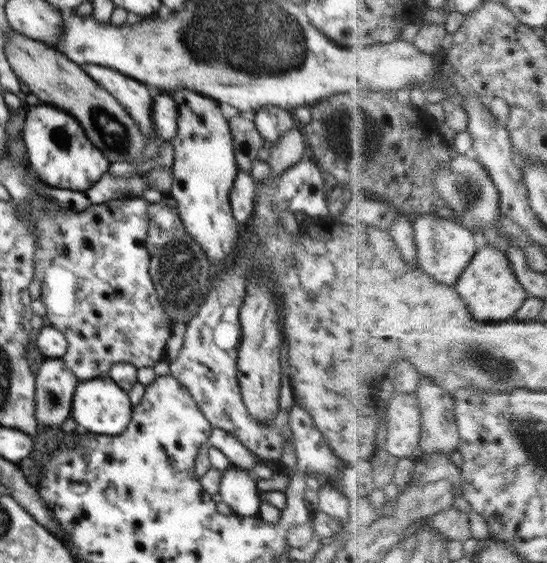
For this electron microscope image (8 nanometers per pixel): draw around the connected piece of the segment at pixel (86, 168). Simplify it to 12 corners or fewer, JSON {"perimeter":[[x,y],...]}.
{"perimeter":[[30,106],[21,133],[41,183],[78,192],[110,161],[66,111]]}

